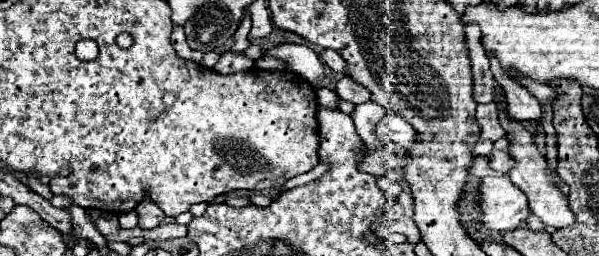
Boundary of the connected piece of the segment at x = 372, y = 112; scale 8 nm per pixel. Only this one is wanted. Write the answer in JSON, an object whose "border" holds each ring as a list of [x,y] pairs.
{"border":[[[372,101],[354,107],[354,111],[352,111],[350,117],[352,117],[352,121],[354,121],[354,125],[356,125],[356,131],[360,133],[360,139],[362,139],[364,143],[368,143],[368,145],[372,145],[372,147],[386,147],[386,145],[378,143],[378,139],[374,137],[374,125],[376,125],[386,113],[388,113],[388,111],[386,111],[382,105],[372,103]]]}

